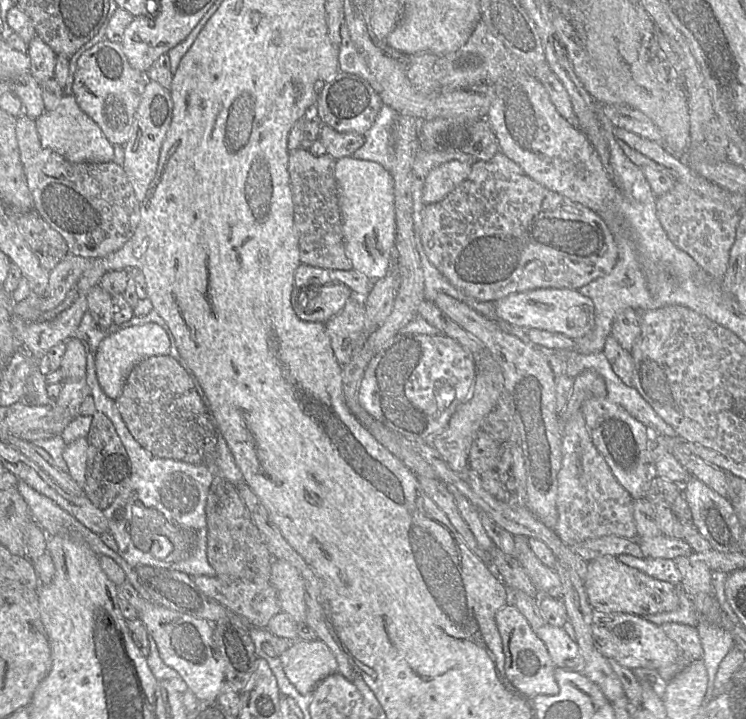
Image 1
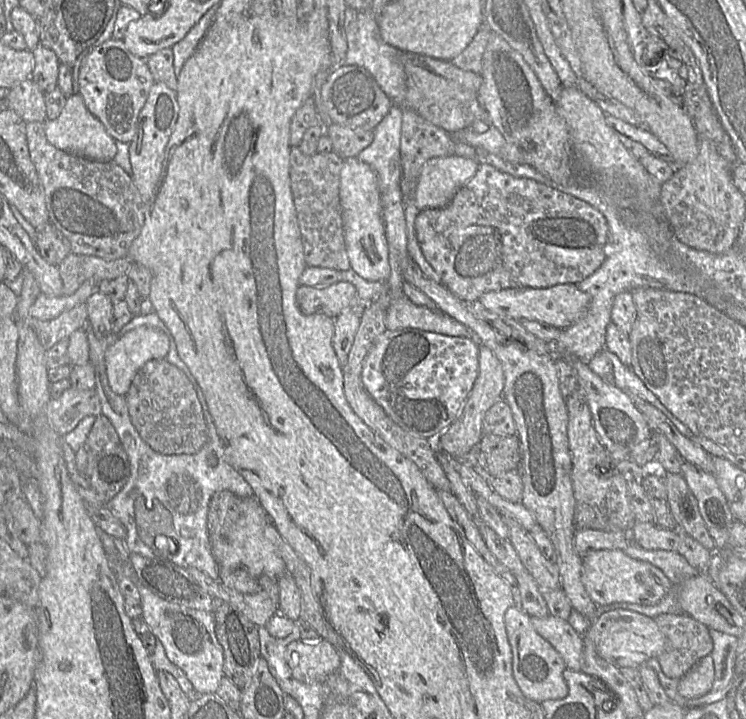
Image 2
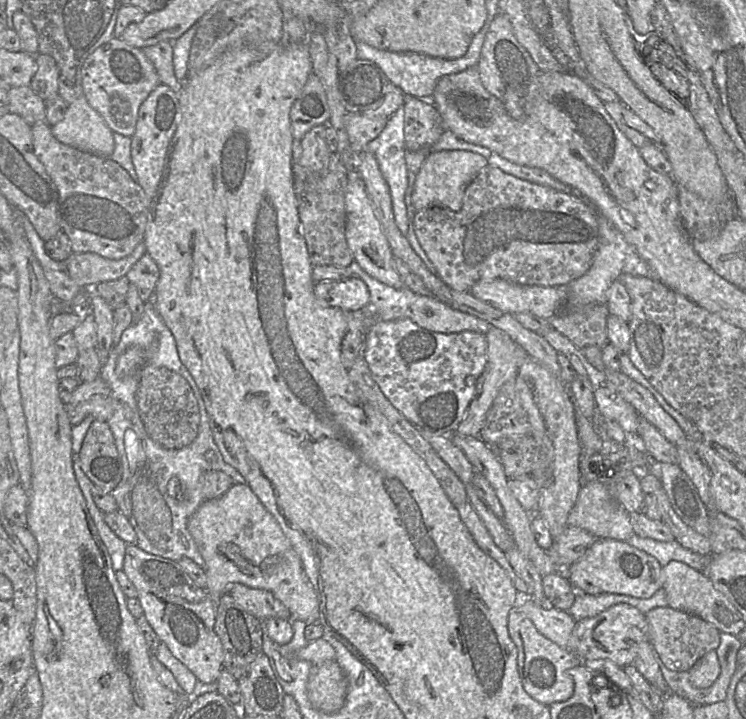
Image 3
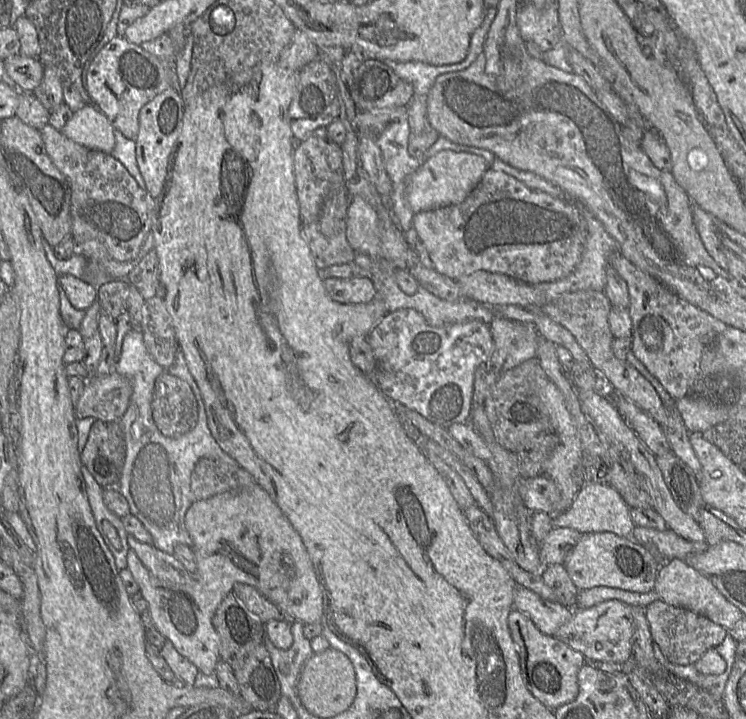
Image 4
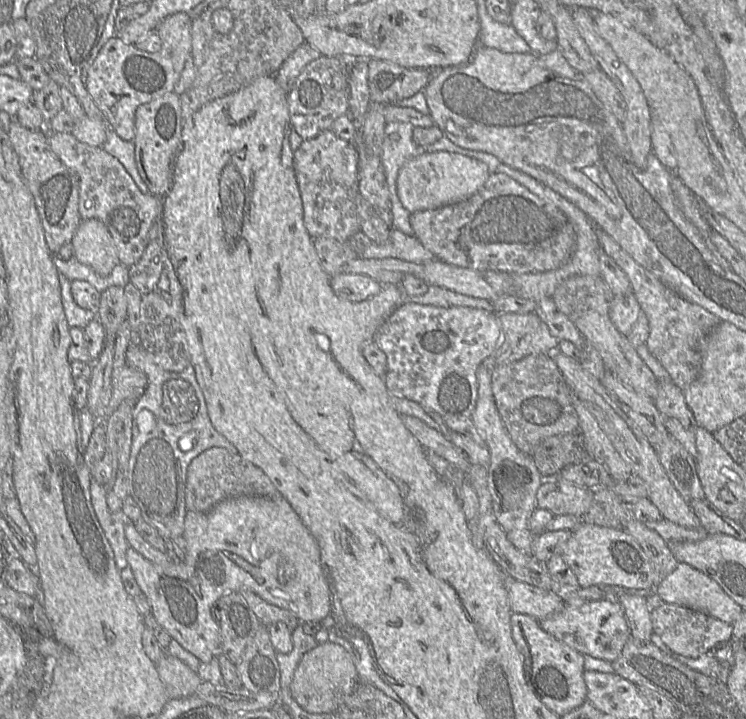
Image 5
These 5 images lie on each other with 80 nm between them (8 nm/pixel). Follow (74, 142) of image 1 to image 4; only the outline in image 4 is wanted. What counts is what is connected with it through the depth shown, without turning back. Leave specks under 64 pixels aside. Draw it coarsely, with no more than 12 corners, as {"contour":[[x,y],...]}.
{"contour":[[93,104],[73,113],[61,133],[110,154],[114,128]]}

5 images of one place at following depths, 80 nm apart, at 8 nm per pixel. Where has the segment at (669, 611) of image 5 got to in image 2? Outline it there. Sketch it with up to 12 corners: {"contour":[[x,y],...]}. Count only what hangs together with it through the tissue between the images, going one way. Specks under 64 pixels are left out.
{"contour":[[687,613],[654,618],[666,638],[657,657],[681,679],[710,655],[709,628]]}

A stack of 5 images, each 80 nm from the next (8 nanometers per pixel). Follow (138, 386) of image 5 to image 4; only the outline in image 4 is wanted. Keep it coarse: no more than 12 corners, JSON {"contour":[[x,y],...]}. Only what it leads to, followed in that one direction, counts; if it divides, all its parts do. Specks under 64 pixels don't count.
{"contour":[[116,371],[90,376],[75,416],[119,420],[132,395],[131,380]]}

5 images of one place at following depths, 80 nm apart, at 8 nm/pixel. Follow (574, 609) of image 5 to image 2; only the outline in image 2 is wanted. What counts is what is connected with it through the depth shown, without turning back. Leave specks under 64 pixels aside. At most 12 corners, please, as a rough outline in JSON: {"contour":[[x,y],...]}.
{"contour":[[602,613],[586,634],[618,668],[657,658],[666,638],[654,619]]}

